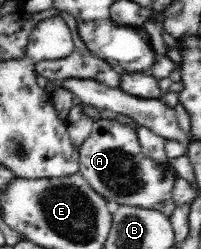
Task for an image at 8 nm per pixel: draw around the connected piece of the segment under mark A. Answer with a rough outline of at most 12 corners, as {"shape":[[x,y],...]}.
{"shape":[[97,119],[79,175],[111,207],[162,212],[178,171],[136,131]]}

